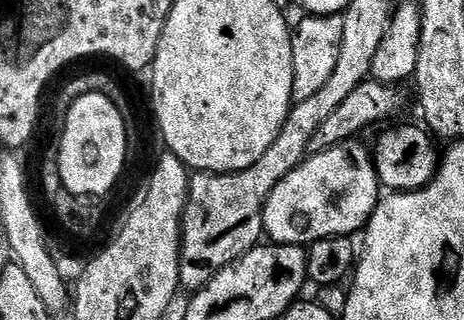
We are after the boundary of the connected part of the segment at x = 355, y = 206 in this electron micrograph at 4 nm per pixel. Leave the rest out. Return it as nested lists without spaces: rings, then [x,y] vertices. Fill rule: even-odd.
[[[345,140],[342,144],[327,148],[325,152],[313,152],[301,160],[297,168],[290,170],[282,182],[278,182],[264,207],[264,231],[271,243],[310,246],[331,236],[352,236],[367,225],[382,199],[382,185],[373,153],[356,143],[360,142]]]

